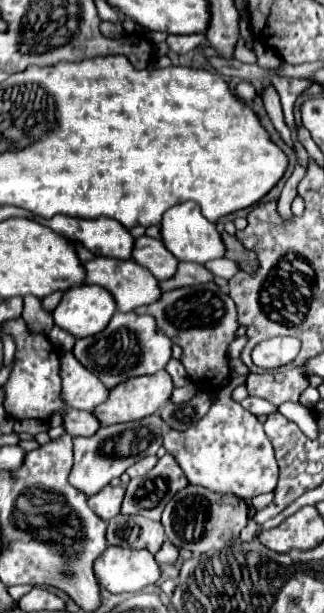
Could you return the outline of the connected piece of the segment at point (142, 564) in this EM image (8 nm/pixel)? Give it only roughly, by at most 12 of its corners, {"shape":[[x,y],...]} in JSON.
{"shape":[[109,546],[95,562],[101,588],[139,592],[159,580],[149,550]]}

